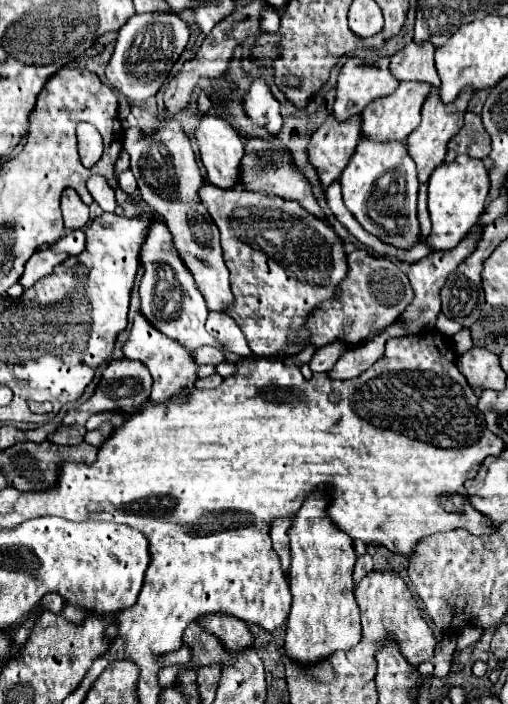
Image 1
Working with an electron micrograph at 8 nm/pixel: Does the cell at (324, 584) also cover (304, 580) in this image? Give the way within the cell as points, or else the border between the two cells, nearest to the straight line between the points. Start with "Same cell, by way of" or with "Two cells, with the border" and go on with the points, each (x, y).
Same cell, by way of (318, 588)

